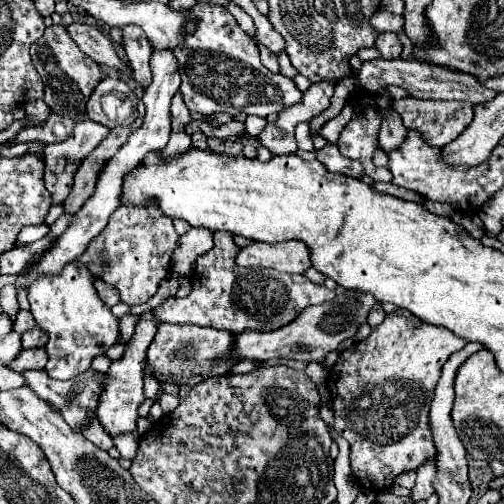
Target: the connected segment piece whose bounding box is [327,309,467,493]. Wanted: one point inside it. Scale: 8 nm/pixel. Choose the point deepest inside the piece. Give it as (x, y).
(381, 387)

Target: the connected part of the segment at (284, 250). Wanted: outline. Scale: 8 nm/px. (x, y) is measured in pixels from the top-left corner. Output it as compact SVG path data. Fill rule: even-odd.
M251 241L239 249L237 265L243 267L271 267L283 273L303 273L311 267L309 251L301 241L261 243Z

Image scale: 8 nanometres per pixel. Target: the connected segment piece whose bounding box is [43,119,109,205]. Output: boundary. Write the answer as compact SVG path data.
M81 121L75 125L71 137L67 137L65 141L61 143L53 143L53 145L47 145L45 151L43 151L43 161L45 161L45 173L43 173L43 183L47 187L47 191L51 193L51 199L53 199L53 205L61 205L69 191L71 191L71 185L73 185L73 175L75 175L75 169L77 165L85 159L85 155L89 155L97 143L101 143L101 139L105 139L105 135L109 133L109 129L101 123L95 123L95 121Z

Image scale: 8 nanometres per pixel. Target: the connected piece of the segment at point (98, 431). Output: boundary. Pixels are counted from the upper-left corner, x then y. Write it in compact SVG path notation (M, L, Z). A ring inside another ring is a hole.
M93 419L91 427L85 429L83 435L85 435L95 447L99 447L99 449L105 449L105 451L107 451L107 449L113 447L113 439L111 439L109 435L105 435L105 429L97 423L97 419Z

